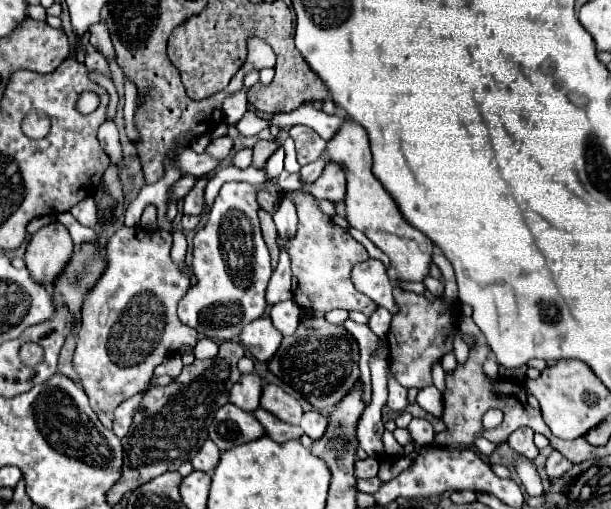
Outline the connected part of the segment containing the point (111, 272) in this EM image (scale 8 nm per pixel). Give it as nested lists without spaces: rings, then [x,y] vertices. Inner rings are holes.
[[[119,228],[107,244],[107,260],[105,274],[85,300],[83,326],[73,356],[73,368],[81,376],[81,386],[95,412],[113,412],[123,400],[145,392],[155,366],[159,366],[167,356],[177,354],[181,346],[193,348],[197,344],[197,330],[185,326],[177,316],[177,304],[191,286],[191,274],[189,270],[179,270],[171,260],[171,232]]]

